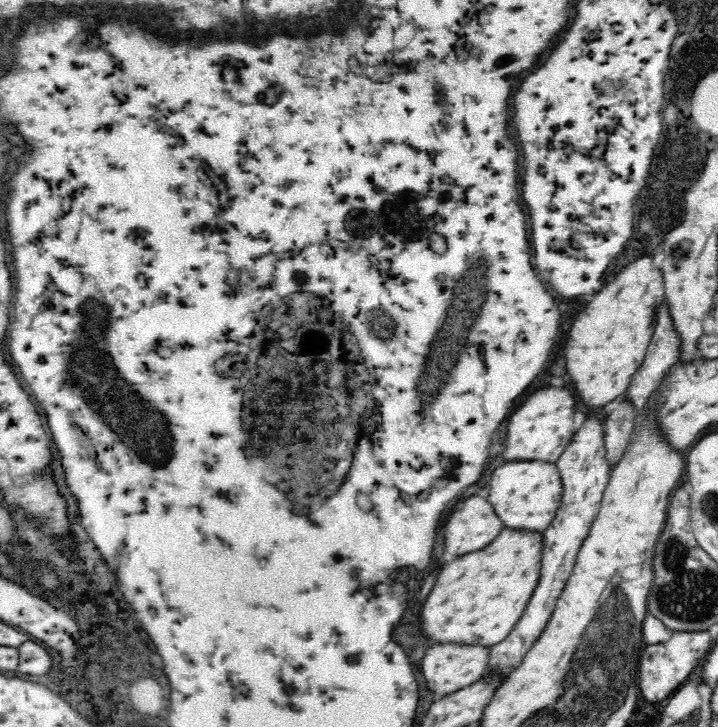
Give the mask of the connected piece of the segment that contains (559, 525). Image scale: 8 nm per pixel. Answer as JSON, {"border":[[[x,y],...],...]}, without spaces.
{"border":[[[588,411],[585,421],[576,432],[573,432],[572,440],[555,462],[560,471],[563,495],[554,520],[542,532],[544,550],[540,582],[536,585],[534,596],[529,600],[512,632],[502,642],[491,646],[488,670],[500,671],[508,677],[522,663],[524,655],[530,651],[536,639],[544,632],[556,601],[574,570],[580,547],[599,513],[604,489],[608,486],[611,475],[605,457],[607,450],[604,440],[604,420],[604,417],[595,417],[594,411]]]}

